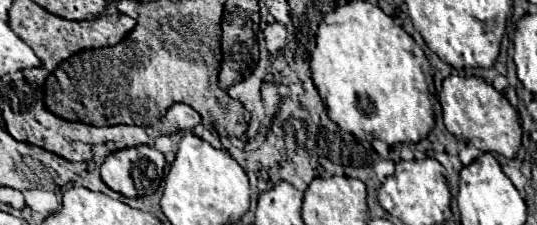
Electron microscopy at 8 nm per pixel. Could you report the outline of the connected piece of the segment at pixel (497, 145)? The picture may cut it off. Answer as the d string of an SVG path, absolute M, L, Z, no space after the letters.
M447 76L439 94L443 120L447 130L459 140L471 142L483 152L499 152L513 158L521 146L521 124L517 110L509 104L505 94L497 92L489 82L479 76Z

